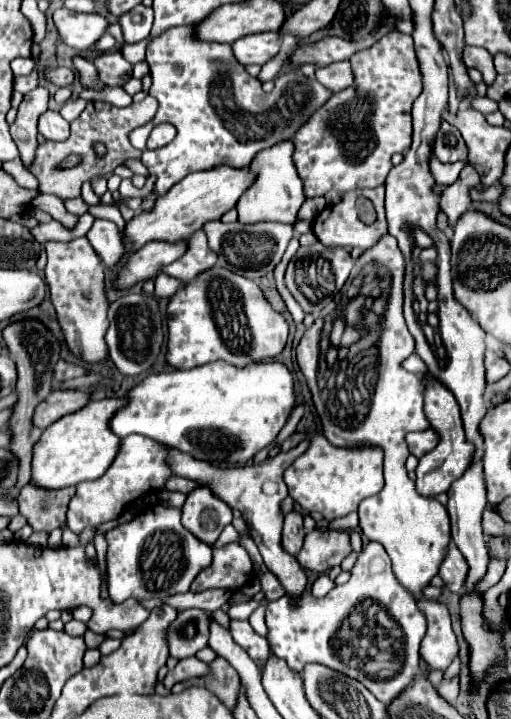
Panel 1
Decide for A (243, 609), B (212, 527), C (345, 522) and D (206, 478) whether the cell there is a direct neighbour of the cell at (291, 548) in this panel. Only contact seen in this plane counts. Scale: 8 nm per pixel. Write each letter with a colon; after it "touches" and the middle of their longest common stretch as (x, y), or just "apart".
A: apart
B: apart
C: apart
D: touches (280, 542)

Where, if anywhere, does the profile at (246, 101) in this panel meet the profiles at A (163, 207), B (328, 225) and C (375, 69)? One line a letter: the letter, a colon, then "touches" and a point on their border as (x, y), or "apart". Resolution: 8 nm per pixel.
A: touches (205, 170)
B: apart
C: touches (312, 116)

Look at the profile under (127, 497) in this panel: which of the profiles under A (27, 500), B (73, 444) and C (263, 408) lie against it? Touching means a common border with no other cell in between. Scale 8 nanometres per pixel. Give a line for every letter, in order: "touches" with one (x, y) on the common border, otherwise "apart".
A: touches (68, 505)
B: touches (107, 467)
C: touches (148, 436)

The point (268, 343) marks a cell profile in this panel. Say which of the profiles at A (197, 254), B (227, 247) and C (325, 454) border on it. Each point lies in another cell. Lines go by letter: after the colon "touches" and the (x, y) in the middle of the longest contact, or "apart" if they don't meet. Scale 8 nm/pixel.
A: touches (199, 274)
B: touches (237, 273)
C: apart

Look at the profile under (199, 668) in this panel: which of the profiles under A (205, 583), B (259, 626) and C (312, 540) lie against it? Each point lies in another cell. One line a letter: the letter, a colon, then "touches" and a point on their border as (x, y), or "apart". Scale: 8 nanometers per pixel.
A: apart
B: apart
C: apart

